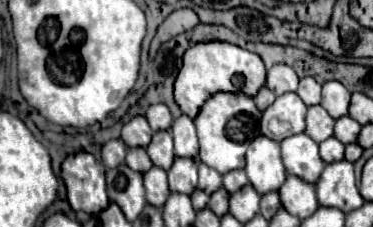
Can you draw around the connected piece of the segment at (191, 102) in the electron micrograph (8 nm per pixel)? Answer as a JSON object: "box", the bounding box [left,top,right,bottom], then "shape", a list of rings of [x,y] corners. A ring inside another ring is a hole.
{"box":[175,41,267,119],"shape":[[[221,41],[197,43],[185,51],[183,67],[175,81],[175,101],[185,115],[195,119],[211,95],[219,91],[231,91],[231,93],[243,93],[247,97],[255,97],[259,89],[265,85],[265,79],[267,79],[265,65],[261,57],[257,57],[255,53]]]}

